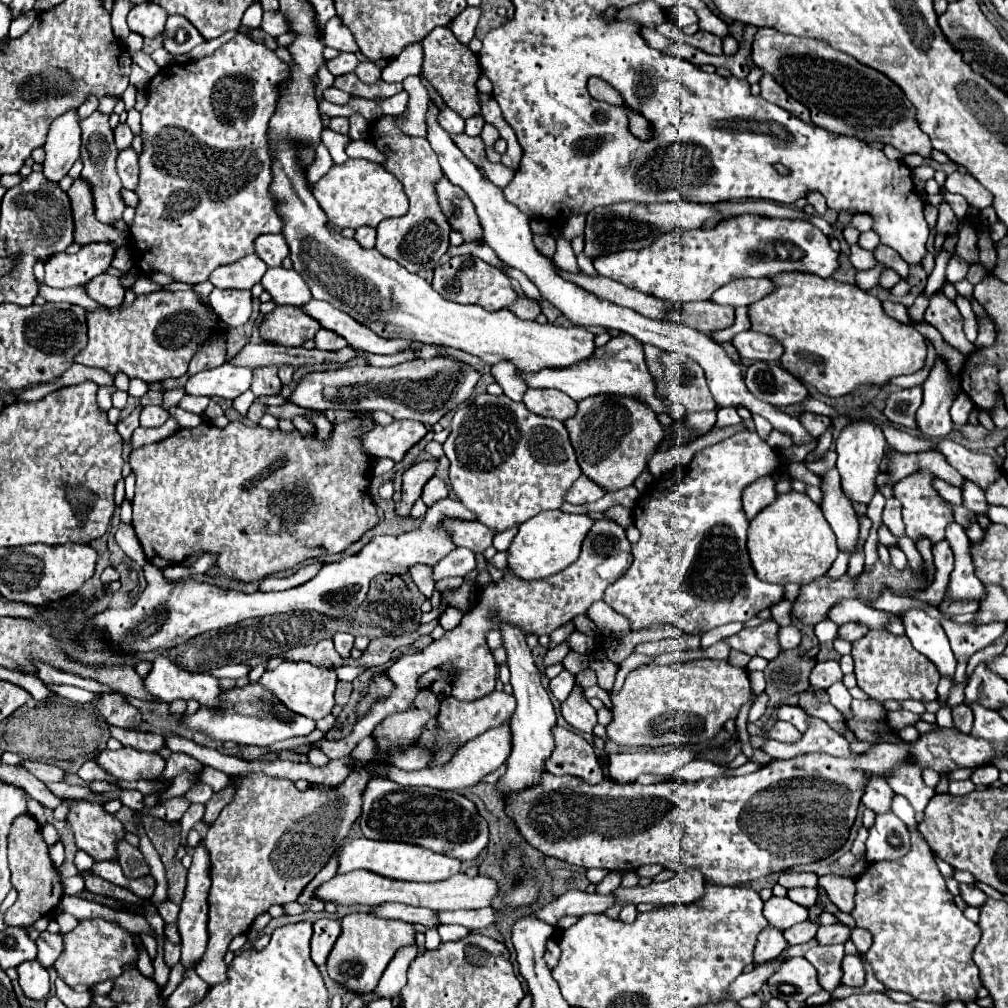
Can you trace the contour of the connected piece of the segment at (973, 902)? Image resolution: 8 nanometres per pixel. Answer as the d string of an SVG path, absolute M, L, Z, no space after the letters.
M961 884L961 896L969 906L975 906L975 908L981 908L987 900L987 896L977 886L969 886L969 884Z

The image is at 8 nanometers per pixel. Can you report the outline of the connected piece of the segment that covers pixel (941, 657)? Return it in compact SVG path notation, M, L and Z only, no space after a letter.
M921 608L901 612L899 620L905 626L905 636L911 640L913 648L927 656L939 668L941 674L953 680L957 660L941 624Z

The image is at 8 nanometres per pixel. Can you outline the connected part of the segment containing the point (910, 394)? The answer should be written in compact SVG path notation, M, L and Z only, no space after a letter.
M907 388L907 390L897 390L891 392L885 398L885 408L883 414L889 422L899 424L903 428L917 428L915 422L915 412L923 402L923 392L921 388Z

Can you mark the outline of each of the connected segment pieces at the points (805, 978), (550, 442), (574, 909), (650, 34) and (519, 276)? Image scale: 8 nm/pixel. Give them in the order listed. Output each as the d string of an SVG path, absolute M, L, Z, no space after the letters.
M787 958L775 974L767 980L771 996L783 998L785 1002L803 1002L811 994L819 992L821 986L815 978L815 968L805 958Z
M479 394L473 404L457 410L443 450L451 462L449 478L457 498L477 514L479 522L495 532L503 532L513 524L523 524L543 510L559 508L563 504L563 494L571 488L575 478L581 476L565 424L555 418L531 414L523 402L511 402L505 394Z
M569 890L567 894L559 896L553 904L547 904L545 908L537 910L539 918L543 918L547 924L553 924L569 914L569 916L583 916L589 912L601 914L603 910L611 908L615 904L615 896L613 894L587 894L581 890Z
M641 28L641 34L643 34L643 38L645 38L645 42L651 46L651 48L657 48L657 50L667 50L673 42L671 40L667 40L665 36L661 36L657 30L653 30L653 28Z
M508 267L505 268L505 270L502 270L502 272L511 278L517 279L521 285L521 288L529 298L541 300L541 295L537 287L521 271Z

